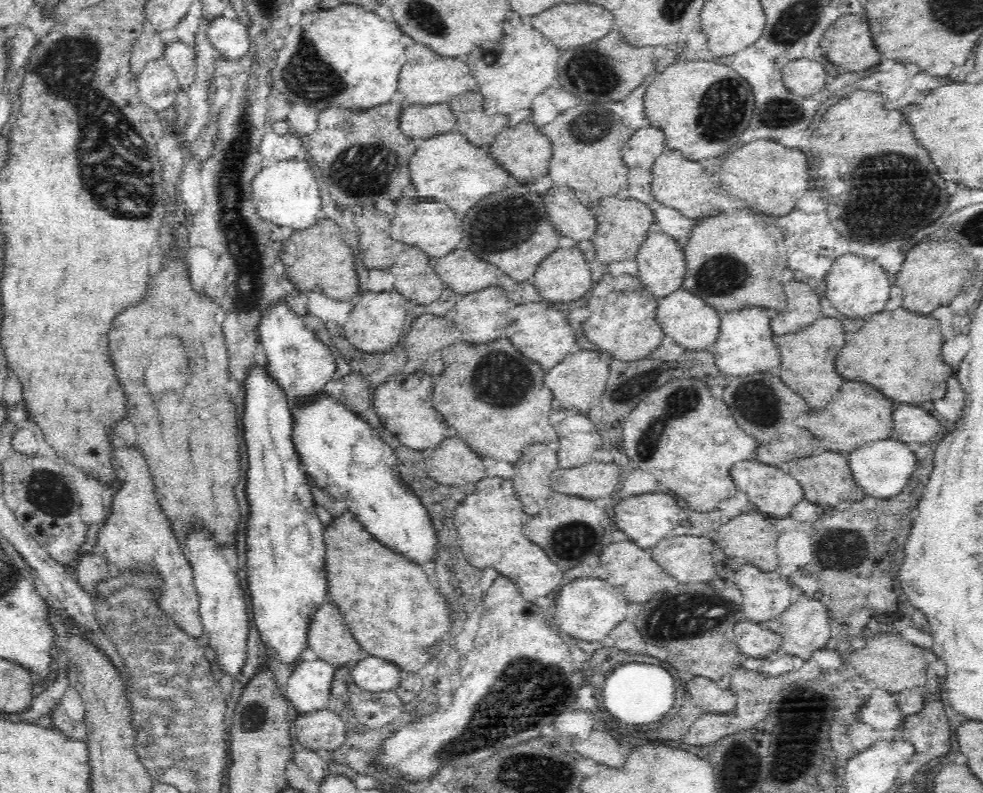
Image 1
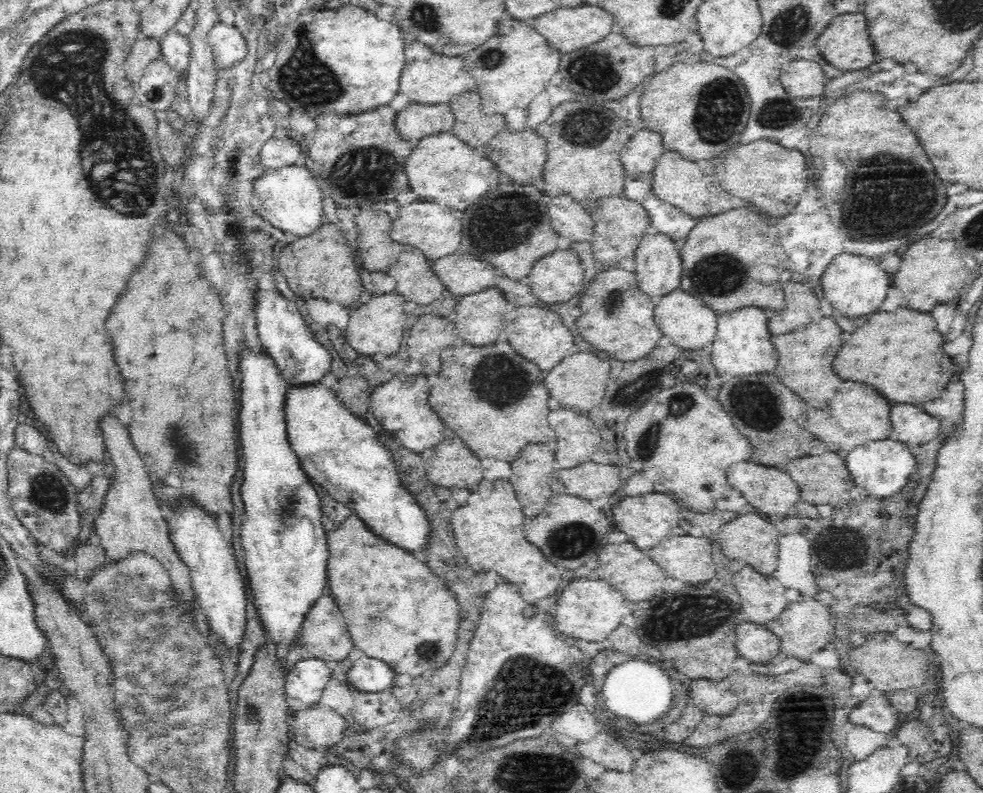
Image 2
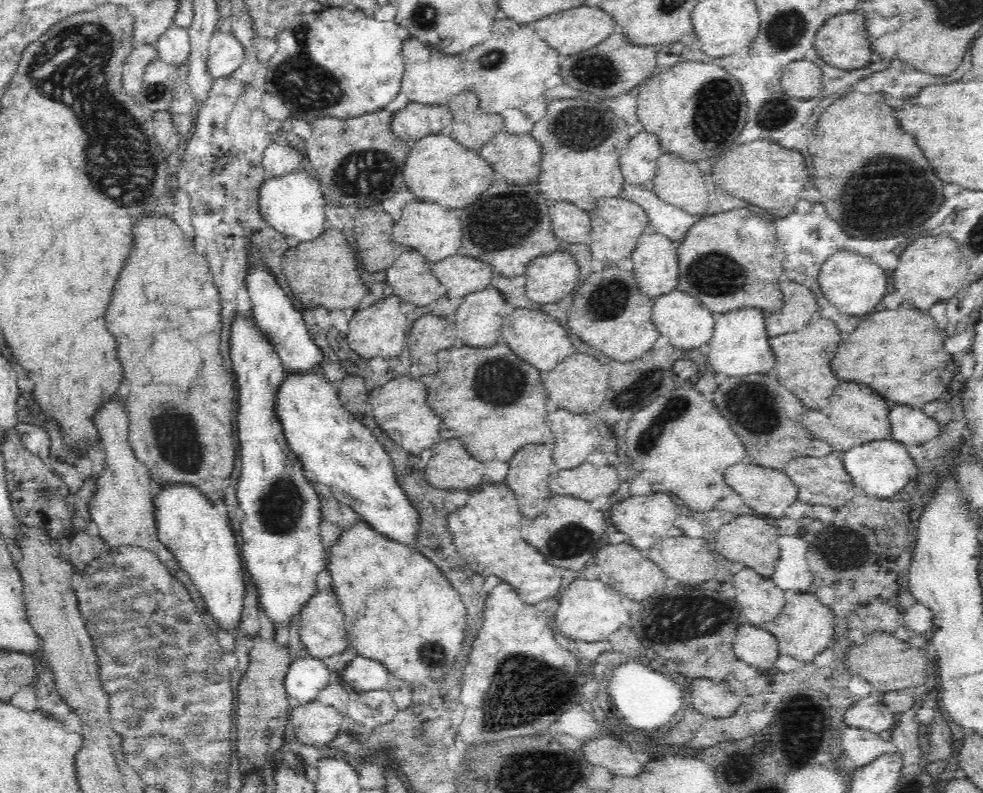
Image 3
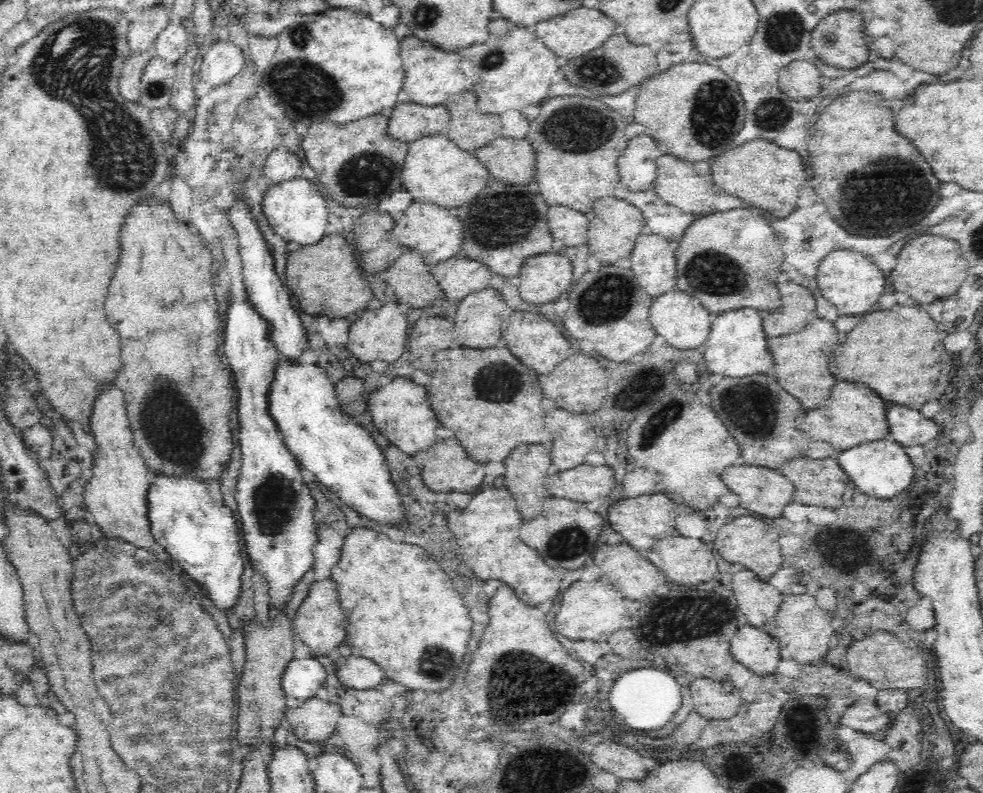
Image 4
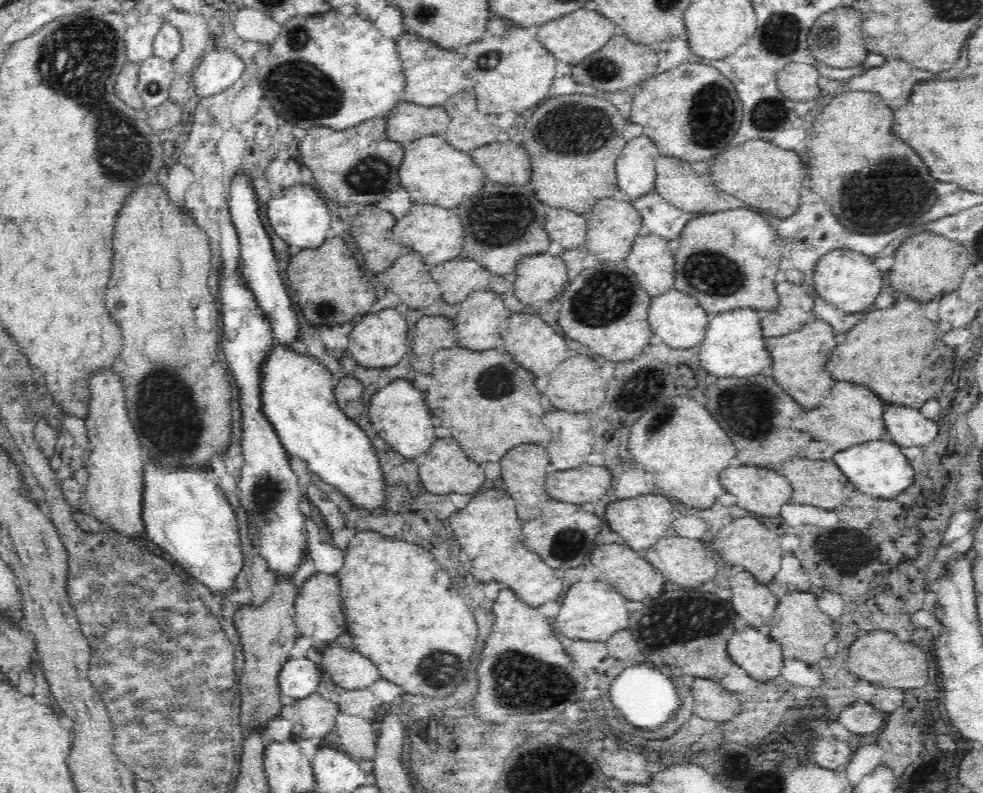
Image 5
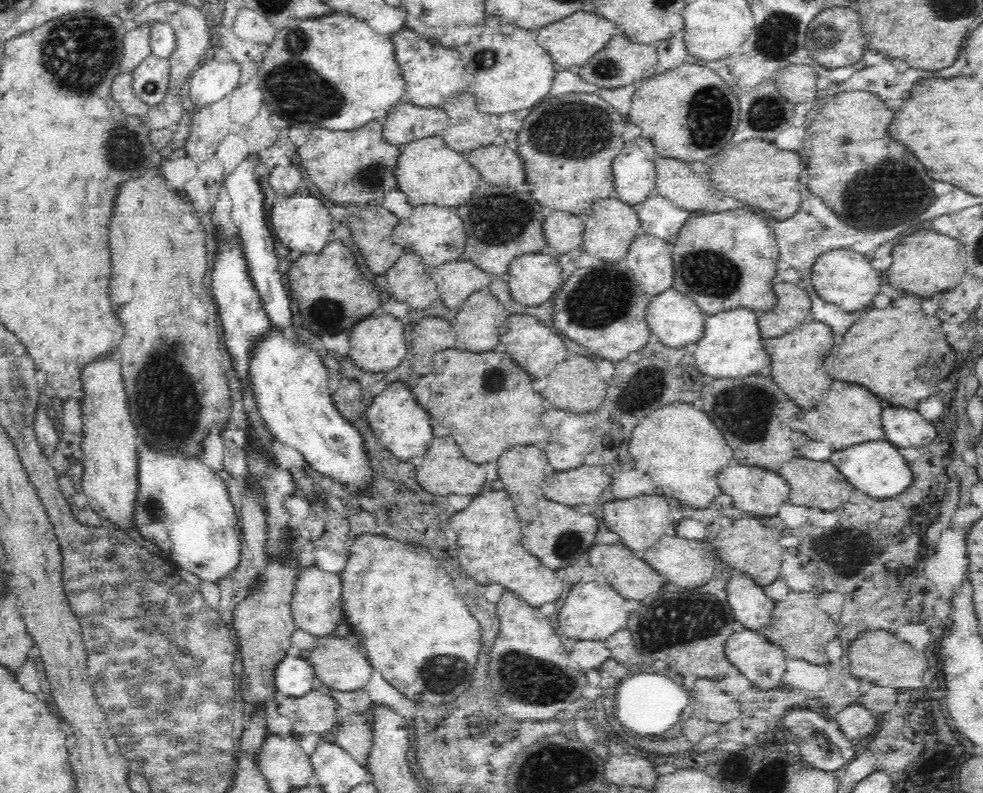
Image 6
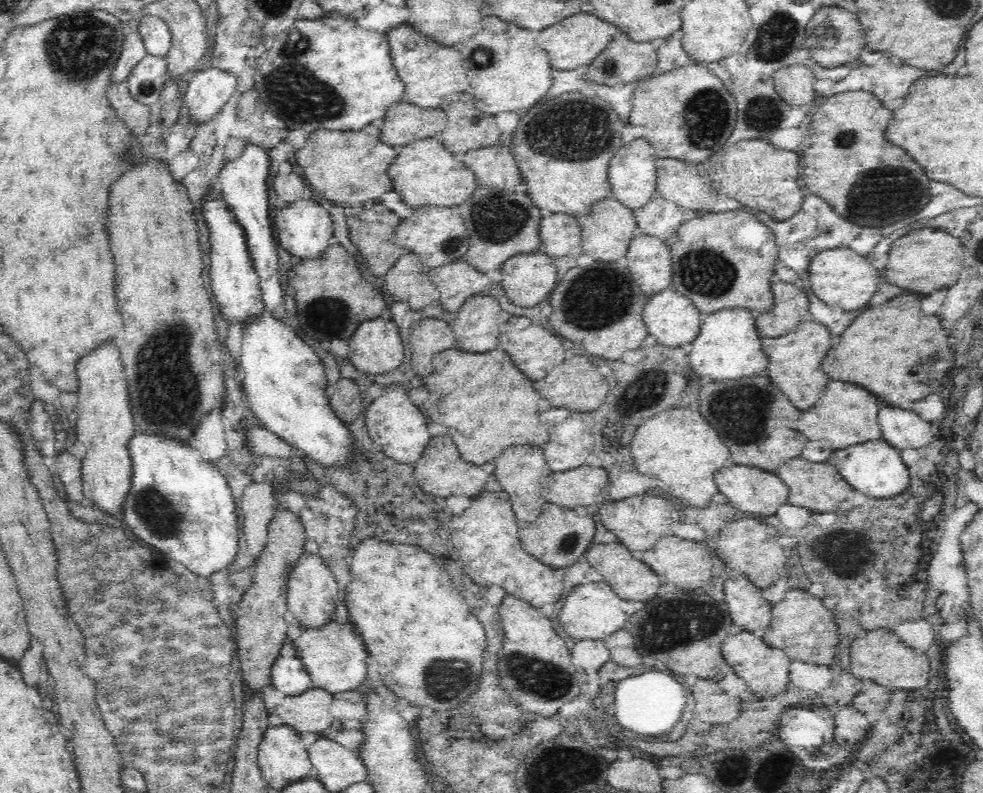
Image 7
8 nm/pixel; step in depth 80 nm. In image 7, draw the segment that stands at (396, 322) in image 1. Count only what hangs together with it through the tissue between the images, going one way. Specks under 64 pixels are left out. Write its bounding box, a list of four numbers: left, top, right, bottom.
[349,317,404,374]

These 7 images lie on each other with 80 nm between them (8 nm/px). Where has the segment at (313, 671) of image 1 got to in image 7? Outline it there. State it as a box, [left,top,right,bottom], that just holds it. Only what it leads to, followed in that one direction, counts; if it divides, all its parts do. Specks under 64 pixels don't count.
[271,656,314,696]

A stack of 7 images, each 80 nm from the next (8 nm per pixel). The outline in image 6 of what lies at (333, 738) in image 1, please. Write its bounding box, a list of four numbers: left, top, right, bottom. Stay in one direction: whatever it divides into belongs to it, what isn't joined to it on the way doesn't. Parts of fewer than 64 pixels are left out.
[278,688,338,736]

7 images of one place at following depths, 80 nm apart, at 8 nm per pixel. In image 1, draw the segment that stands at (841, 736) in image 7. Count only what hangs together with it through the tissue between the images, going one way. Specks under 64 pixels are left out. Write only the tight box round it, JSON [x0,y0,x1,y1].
[858,689,904,732]

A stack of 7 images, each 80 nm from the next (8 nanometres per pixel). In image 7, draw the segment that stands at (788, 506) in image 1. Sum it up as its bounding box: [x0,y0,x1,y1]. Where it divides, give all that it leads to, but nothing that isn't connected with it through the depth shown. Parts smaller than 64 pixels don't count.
[714,465,788,516]

